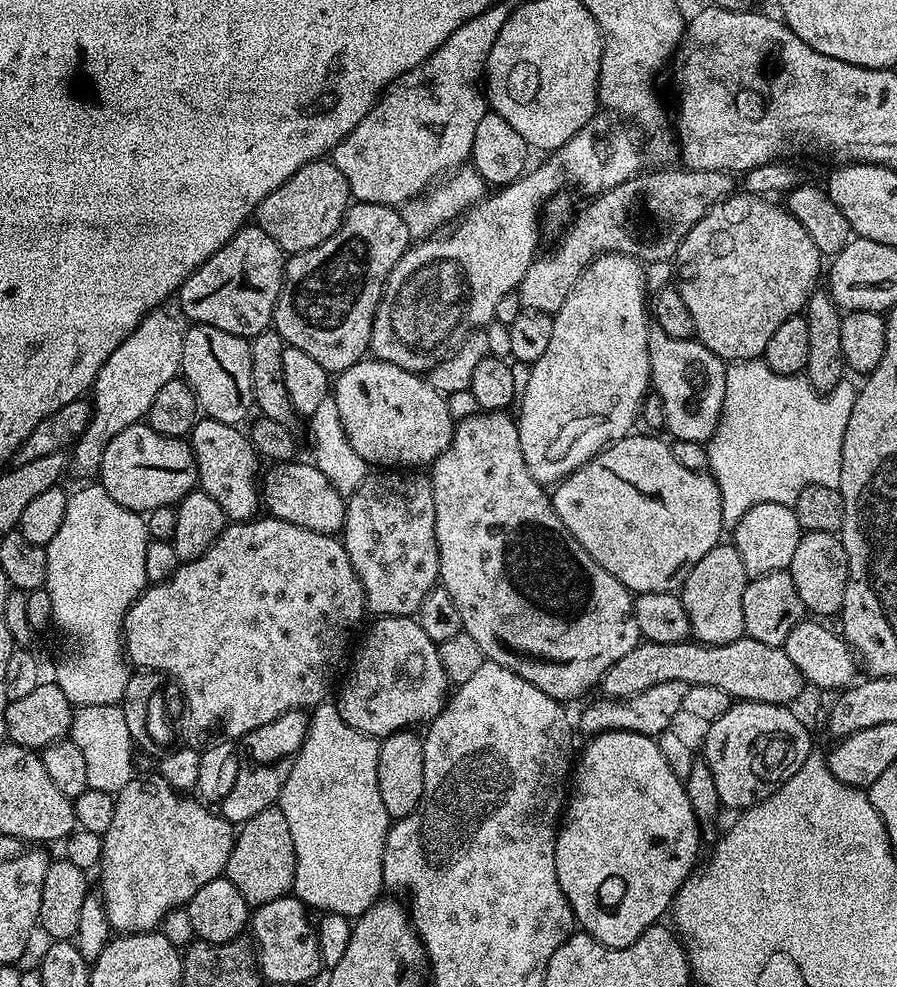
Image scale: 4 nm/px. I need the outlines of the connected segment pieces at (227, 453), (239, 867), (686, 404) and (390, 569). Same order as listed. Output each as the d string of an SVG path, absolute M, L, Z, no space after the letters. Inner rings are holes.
M200 418L190 433L199 487L210 494L210 498L214 498L218 506L222 506L225 517L232 522L253 519L257 515L256 507L259 509L262 504L261 489L258 487L261 461L251 439L245 433L243 436L240 430L239 427L211 418Z
M279 806L262 810L262 814L254 814L254 818L239 825L232 841L230 858L224 867L224 876L234 882L238 894L246 898L248 905L259 906L289 895L295 873L294 838L290 838L290 825Z
M663 334L651 337L648 357L652 360L651 387L662 398L664 428L672 440L704 444L714 434L726 398L726 364L699 342L685 342Z
M376 470L366 477L362 486L358 486L358 490L354 490L354 494L347 497L346 501L342 543L354 574L360 579L367 611L376 618L415 617L426 594L437 587L440 579L431 479L420 470Z

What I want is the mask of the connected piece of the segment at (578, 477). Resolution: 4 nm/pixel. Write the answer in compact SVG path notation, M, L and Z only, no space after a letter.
M629 434L623 440L617 440L609 444L590 462L586 462L578 470L574 470L567 478L555 485L554 491L551 493L552 505L558 514L558 518L562 518L568 533L592 555L594 562L598 562L598 566L602 566L602 570L614 574L614 578L618 578L618 582L622 582L622 586L626 586L629 593L676 592L683 585L684 579L688 577L688 569L695 566L702 558L706 558L706 554L710 554L713 546L721 543L722 536L720 536L720 532L723 533L725 531L724 523L722 522L722 500L718 494L718 486L711 475L704 472L686 470L686 466L682 466L682 462L678 462L678 458L674 458L671 447L667 443L663 444L656 437L659 435L636 435Z

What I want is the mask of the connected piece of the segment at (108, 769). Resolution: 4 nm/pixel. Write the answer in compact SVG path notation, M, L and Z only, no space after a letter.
M120 704L106 706L77 707L72 713L70 739L86 758L86 782L88 787L113 794L122 789L134 778L132 772L136 764L132 761L134 745L129 728L126 727L126 714Z

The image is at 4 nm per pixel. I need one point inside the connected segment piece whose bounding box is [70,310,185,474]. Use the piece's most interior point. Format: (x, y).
(125, 388)

